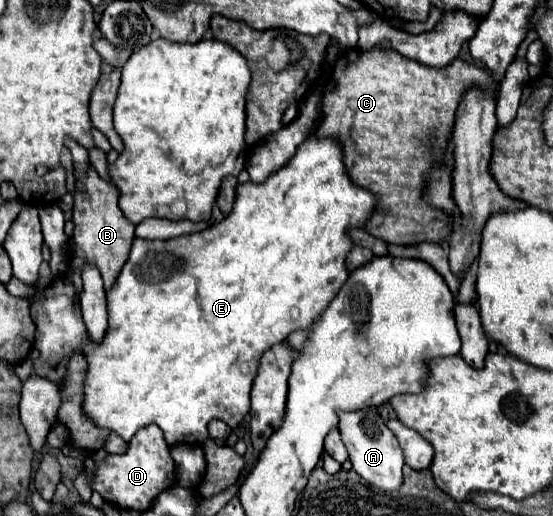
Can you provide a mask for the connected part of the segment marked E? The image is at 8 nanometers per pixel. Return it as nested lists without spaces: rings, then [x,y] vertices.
[[[310,136],[306,138],[294,152],[294,156],[288,160],[286,166],[276,170],[272,176],[266,178],[262,184],[246,182],[238,186],[236,192],[236,202],[234,210],[220,222],[214,224],[202,232],[196,234],[186,234],[170,240],[142,240],[134,238],[132,252],[128,262],[124,264],[120,272],[120,284],[116,282],[112,286],[112,292],[108,294],[108,336],[104,338],[104,344],[95,344],[88,340],[84,322],[80,312],[76,312],[76,298],[74,298],[74,288],[68,278],[56,278],[48,288],[46,288],[46,300],[34,300],[30,306],[32,320],[36,324],[36,338],[34,346],[40,350],[40,358],[34,362],[34,370],[40,370],[42,376],[48,376],[48,380],[56,380],[56,384],[64,382],[64,364],[68,364],[68,356],[72,352],[84,352],[88,362],[88,382],[84,384],[84,412],[96,420],[96,424],[102,424],[102,428],[108,428],[116,434],[120,434],[124,440],[130,440],[140,428],[148,424],[158,424],[164,432],[164,438],[168,446],[174,444],[204,444],[208,440],[208,422],[212,418],[218,418],[226,422],[230,428],[236,428],[244,416],[250,412],[250,388],[252,380],[258,372],[260,358],[262,354],[272,348],[278,342],[284,342],[286,336],[294,330],[308,330],[312,326],[312,320],[328,306],[328,302],[338,294],[342,284],[348,280],[348,268],[346,268],[346,256],[354,248],[354,242],[350,238],[352,228],[364,228],[368,218],[372,216],[374,208],[378,204],[378,198],[374,192],[366,192],[364,188],[356,186],[352,178],[346,172],[344,166],[344,150],[336,142],[336,138],[316,138]]]

